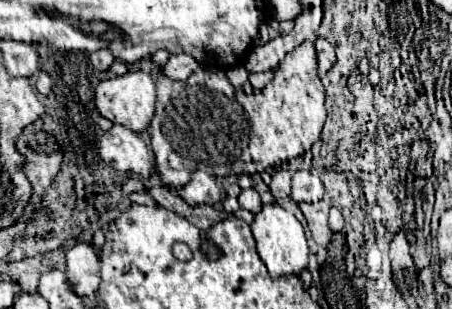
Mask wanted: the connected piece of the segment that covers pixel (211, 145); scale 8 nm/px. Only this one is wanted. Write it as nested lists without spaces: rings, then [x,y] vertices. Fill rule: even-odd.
[[[303,41],[279,65],[273,81],[263,89],[254,91],[251,99],[235,99],[235,87],[229,83],[227,75],[221,69],[201,67],[195,71],[185,83],[173,81],[165,75],[157,79],[157,111],[149,125],[151,147],[155,153],[155,167],[165,187],[171,191],[179,191],[197,169],[193,163],[201,159],[201,171],[209,171],[213,177],[227,177],[231,173],[243,171],[243,163],[247,173],[261,173],[269,167],[281,166],[283,161],[303,155],[307,149],[319,139],[325,123],[325,89],[317,77],[317,53],[311,41]],[[177,153],[183,159],[183,167],[175,169],[169,165],[169,155]]]

